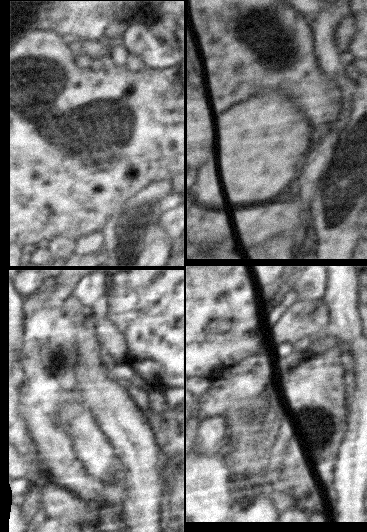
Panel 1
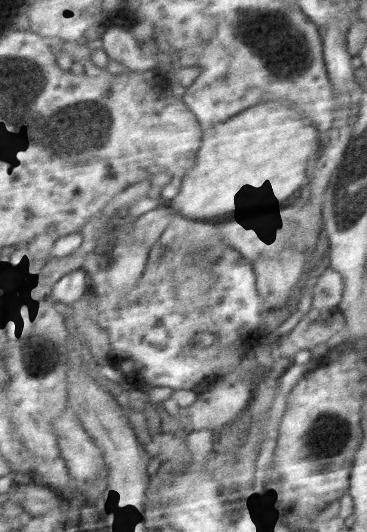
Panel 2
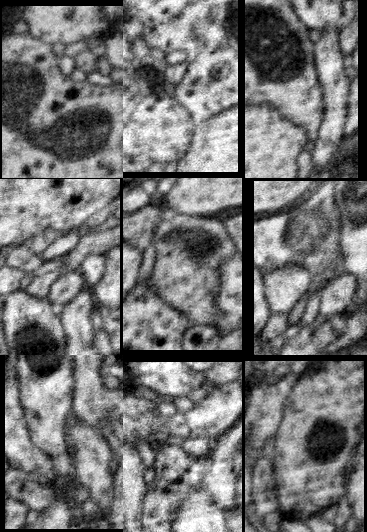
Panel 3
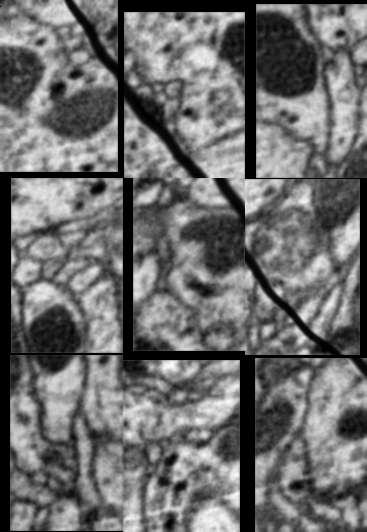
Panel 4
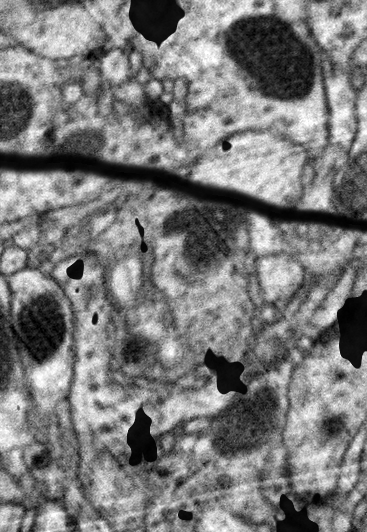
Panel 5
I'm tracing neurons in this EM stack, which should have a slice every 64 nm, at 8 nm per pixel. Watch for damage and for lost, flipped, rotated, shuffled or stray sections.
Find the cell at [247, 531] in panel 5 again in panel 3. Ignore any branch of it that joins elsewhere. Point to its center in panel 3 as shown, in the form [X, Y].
[201, 524]

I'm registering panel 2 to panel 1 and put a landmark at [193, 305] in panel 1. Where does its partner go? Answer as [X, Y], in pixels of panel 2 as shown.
[178, 319]

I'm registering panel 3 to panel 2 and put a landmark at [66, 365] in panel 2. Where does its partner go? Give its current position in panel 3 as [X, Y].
[71, 362]

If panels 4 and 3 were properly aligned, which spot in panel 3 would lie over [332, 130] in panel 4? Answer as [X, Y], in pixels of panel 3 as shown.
[323, 117]

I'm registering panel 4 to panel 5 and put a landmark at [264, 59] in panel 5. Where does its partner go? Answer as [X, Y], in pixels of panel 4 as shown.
[267, 55]

